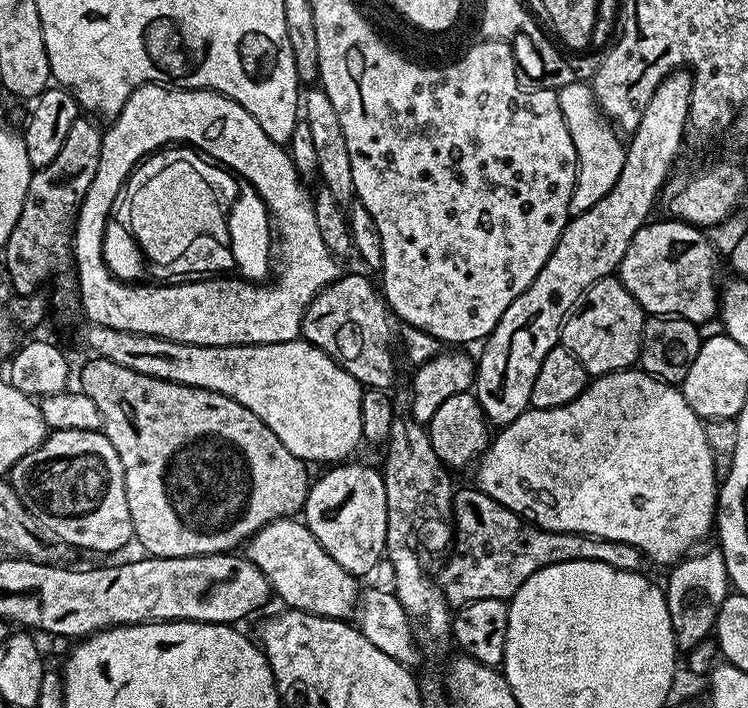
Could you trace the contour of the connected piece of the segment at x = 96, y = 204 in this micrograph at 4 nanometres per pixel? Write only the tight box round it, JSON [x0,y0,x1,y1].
[72,84,342,346]

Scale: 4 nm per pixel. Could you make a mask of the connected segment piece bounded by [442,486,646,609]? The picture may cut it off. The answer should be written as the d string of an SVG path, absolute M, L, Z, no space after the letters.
M475 486L455 489L452 514L455 520L454 539L450 547L452 557L444 568L442 587L446 602L453 609L464 608L470 602L478 602L482 598L509 601L518 586L530 578L530 574L558 562L593 560L606 562L627 572L641 571L645 567L643 564L646 564L644 553L629 544L537 528L518 514L506 510L506 506Z

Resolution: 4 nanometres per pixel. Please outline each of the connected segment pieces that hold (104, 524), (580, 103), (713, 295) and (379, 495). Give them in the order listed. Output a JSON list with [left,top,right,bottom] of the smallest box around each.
[[10,431,133,552],[556,80,626,214],[618,218,720,326],[302,462,387,578]]

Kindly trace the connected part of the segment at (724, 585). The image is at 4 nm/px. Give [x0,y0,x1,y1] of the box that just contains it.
[664,546,730,653]

